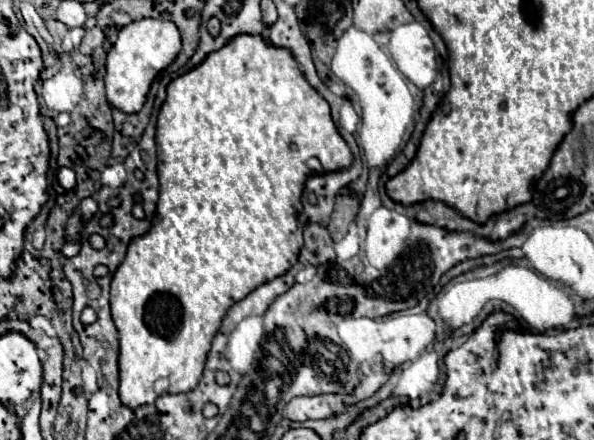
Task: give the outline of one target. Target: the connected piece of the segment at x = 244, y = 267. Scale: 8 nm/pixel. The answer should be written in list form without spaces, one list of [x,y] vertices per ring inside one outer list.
[[[235,35],[231,37],[219,51],[213,51],[189,73],[173,79],[167,87],[169,95],[165,103],[161,105],[159,117],[157,117],[157,175],[161,181],[159,198],[157,201],[157,217],[151,221],[151,227],[145,235],[139,235],[131,239],[127,247],[127,255],[123,263],[117,267],[111,279],[111,315],[115,321],[115,327],[119,331],[119,395],[121,401],[127,407],[139,407],[145,403],[153,403],[163,393],[185,393],[191,391],[203,373],[205,357],[211,347],[211,341],[215,333],[221,327],[221,319],[227,313],[227,309],[243,299],[249,291],[253,291],[257,285],[283,275],[291,265],[297,263],[299,251],[303,247],[303,223],[301,223],[302,205],[301,199],[305,179],[309,175],[307,159],[317,157],[321,165],[325,165],[325,171],[335,169],[347,169],[353,163],[353,153],[345,139],[339,135],[331,113],[329,103],[307,83],[301,69],[297,67],[291,51],[283,47],[271,45],[263,35]]]

